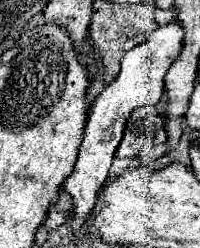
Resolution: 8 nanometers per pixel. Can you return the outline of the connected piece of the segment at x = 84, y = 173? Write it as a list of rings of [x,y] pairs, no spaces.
[[[175,17],[171,23],[157,27],[151,39],[127,51],[121,59],[121,71],[117,79],[109,87],[105,87],[105,91],[91,105],[75,169],[63,183],[63,189],[73,197],[71,219],[77,219],[77,217],[89,219],[91,209],[95,207],[95,201],[97,201],[97,191],[109,177],[109,167],[115,157],[115,149],[123,139],[125,121],[131,115],[131,111],[141,105],[159,103],[163,93],[163,77],[171,67],[171,61],[175,61],[181,55],[181,41],[183,41],[181,29],[183,25],[177,23],[177,17]]]

